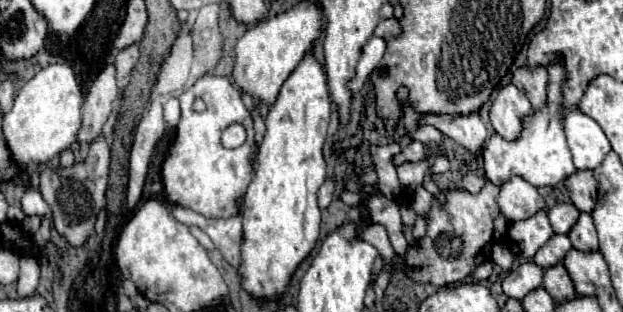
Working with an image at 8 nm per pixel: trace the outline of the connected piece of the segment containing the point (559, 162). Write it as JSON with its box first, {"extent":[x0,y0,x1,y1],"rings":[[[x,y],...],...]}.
{"extent":[482,64,576,188],"rings":[[[554,64],[548,66],[548,78],[550,78],[550,82],[548,82],[548,104],[542,110],[534,112],[534,116],[524,120],[522,136],[514,142],[508,142],[508,140],[500,138],[498,134],[494,134],[486,142],[486,146],[482,150],[484,172],[492,184],[502,186],[512,176],[520,176],[536,188],[542,188],[542,186],[554,188],[576,172],[576,168],[572,164],[572,154],[568,150],[564,130],[562,130],[564,106],[562,106],[560,98],[562,98],[562,84],[564,84],[564,68],[554,66]]]}

